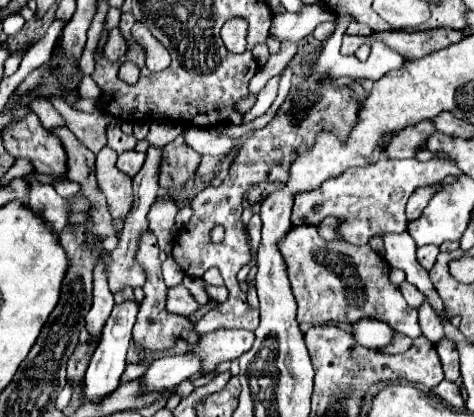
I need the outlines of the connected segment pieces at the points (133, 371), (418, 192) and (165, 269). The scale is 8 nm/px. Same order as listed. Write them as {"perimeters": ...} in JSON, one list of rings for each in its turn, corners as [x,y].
{"perimeters":[[[[136,364],[136,366],[126,366],[124,374],[122,374],[122,382],[130,382],[140,378],[146,372],[146,364]]],[[[436,182],[436,184],[430,184],[430,186],[416,188],[416,190],[412,192],[412,196],[410,196],[410,200],[408,200],[408,206],[406,206],[408,222],[412,222],[412,220],[418,220],[418,218],[420,218],[422,210],[428,206],[428,202],[432,200],[432,196],[434,196],[436,192],[440,192],[440,190],[442,190],[442,186],[444,186],[444,184]]],[[[172,257],[167,258],[165,262],[163,262],[162,273],[165,276],[165,284],[168,287],[181,284],[185,277],[184,272]]]]}

